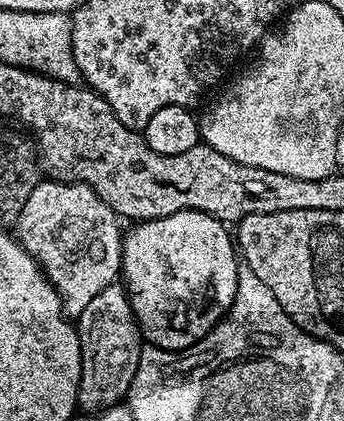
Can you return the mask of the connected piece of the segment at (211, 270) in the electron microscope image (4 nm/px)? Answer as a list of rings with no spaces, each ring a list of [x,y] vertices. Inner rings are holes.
[[[198,210],[175,212],[166,218],[137,222],[134,230],[121,240],[121,273],[123,285],[133,305],[144,337],[160,350],[186,350],[194,346],[207,332],[228,314],[237,291],[239,254],[226,223]]]

